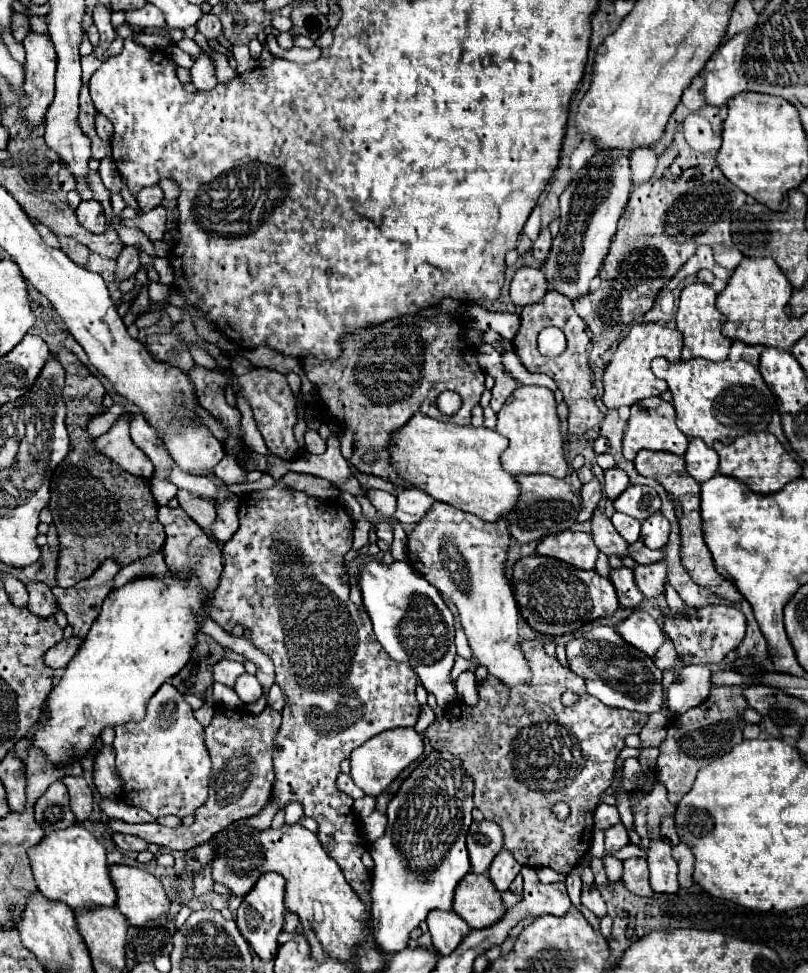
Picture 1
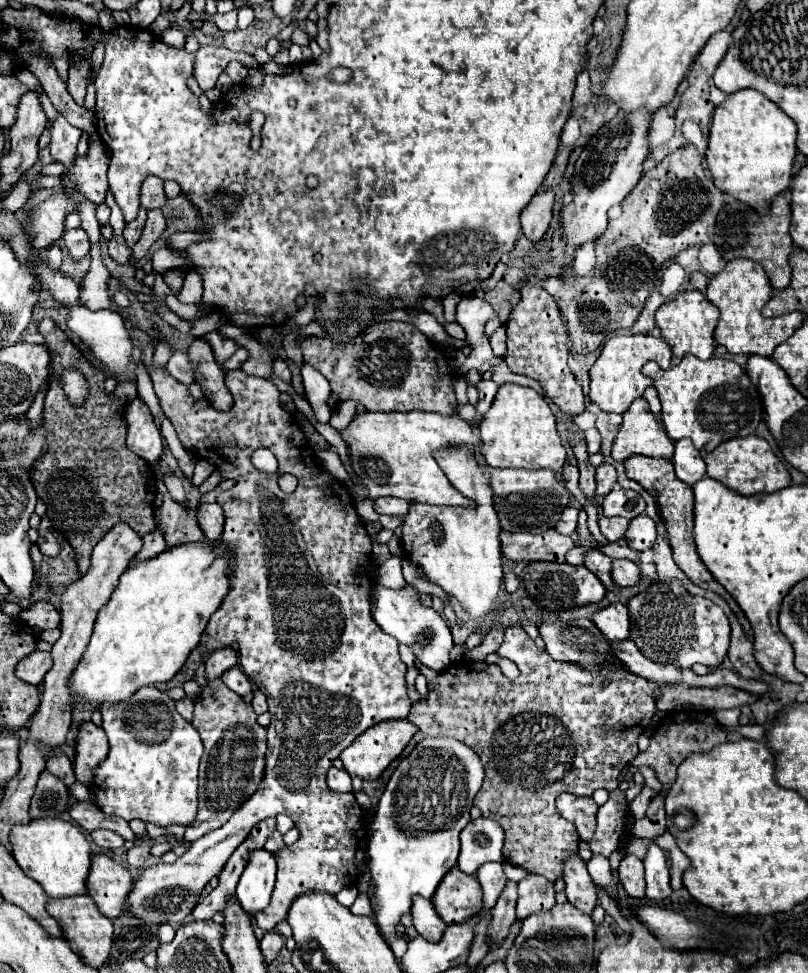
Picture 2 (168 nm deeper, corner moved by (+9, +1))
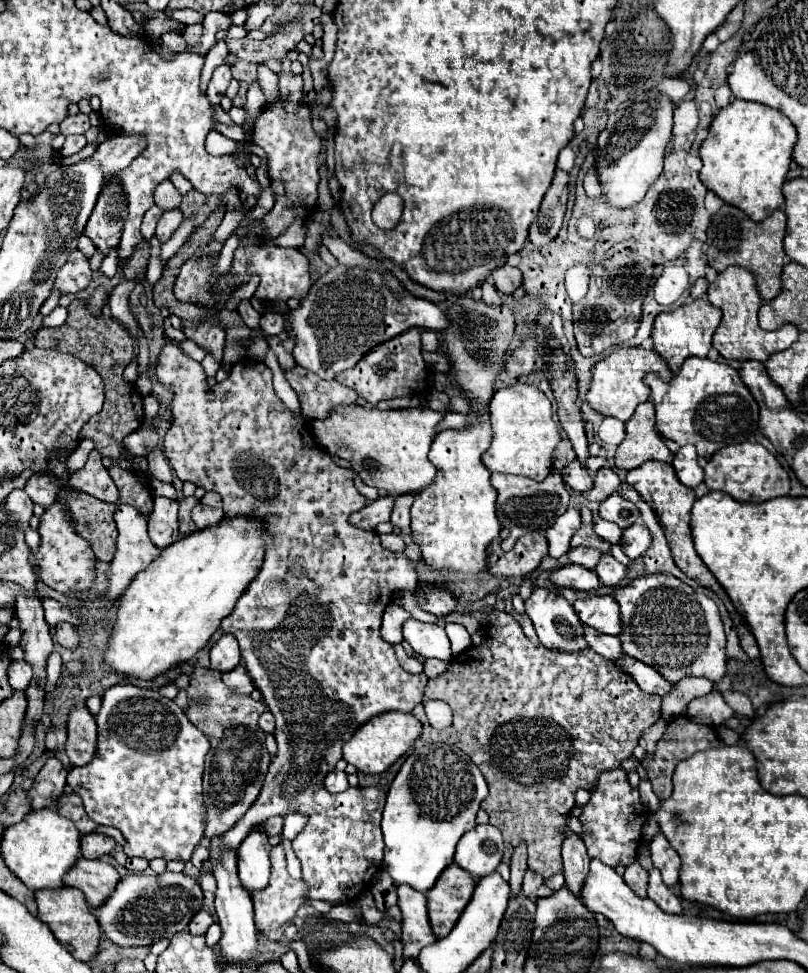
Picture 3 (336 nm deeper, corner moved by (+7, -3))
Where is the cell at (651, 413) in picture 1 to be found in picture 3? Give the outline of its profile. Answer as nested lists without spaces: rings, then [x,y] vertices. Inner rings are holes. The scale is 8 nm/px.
[[[644,402],[626,422],[626,438],[616,450],[616,466],[634,470],[646,460],[672,462],[672,452],[654,430],[654,404]]]

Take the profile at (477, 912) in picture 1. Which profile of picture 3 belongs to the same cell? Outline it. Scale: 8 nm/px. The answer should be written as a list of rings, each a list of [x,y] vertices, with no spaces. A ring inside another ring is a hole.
[[[450,864],[438,878],[438,884],[430,892],[426,892],[430,926],[438,938],[450,934],[452,926],[458,922],[462,910],[472,898],[474,886],[474,876],[458,868],[458,864]]]

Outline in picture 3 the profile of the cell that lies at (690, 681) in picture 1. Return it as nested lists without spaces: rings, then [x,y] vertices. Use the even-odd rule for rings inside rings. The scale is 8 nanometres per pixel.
[[[682,678],[674,690],[670,690],[670,694],[662,699],[661,717],[670,722],[671,716],[683,716],[686,714],[687,706],[700,696],[706,696],[710,690],[714,688],[714,684],[706,678]]]

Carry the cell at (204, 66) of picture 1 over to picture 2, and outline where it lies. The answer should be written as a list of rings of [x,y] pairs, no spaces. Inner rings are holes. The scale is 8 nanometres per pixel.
[[[202,44],[194,52],[194,78],[200,84],[200,88],[206,92],[216,86],[218,76],[224,72],[226,64],[230,60],[237,60],[247,68],[257,68],[259,66],[253,55],[244,52],[234,52],[224,48],[224,46],[208,46]]]

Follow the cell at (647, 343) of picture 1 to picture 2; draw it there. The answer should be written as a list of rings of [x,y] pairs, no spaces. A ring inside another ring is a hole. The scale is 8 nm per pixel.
[[[618,334],[612,336],[594,366],[590,368],[590,400],[596,402],[604,412],[626,412],[632,400],[640,398],[648,386],[652,386],[652,380],[642,374],[642,366],[648,360],[654,360],[660,364],[660,368],[668,368],[672,358],[672,350],[666,344],[664,338],[654,338],[650,334]]]

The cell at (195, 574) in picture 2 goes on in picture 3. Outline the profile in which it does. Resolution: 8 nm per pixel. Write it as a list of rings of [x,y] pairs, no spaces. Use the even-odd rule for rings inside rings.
[[[224,516],[218,528],[192,532],[164,548],[146,570],[136,574],[120,598],[118,620],[110,634],[104,664],[126,676],[152,680],[172,666],[190,660],[208,644],[220,622],[234,610],[234,604],[248,588],[248,582],[258,574],[264,550],[266,542],[262,540],[262,520],[254,520],[254,516]]]

